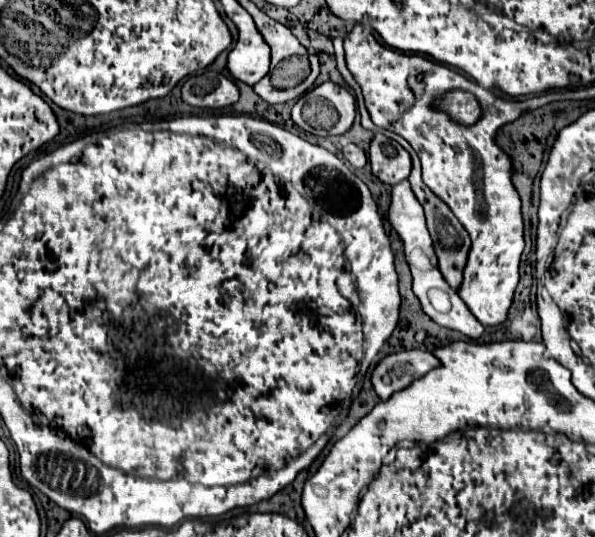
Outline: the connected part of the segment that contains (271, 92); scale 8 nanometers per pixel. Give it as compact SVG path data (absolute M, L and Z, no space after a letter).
M313 71L307 81L303 81L303 83L297 85L297 87L291 87L291 89L277 89L277 87L273 87L273 85L271 85L271 75L265 75L253 89L255 89L257 95L261 95L261 97L263 97L267 103L271 103L271 105L275 105L275 103L285 103L285 101L289 101L289 99L297 99L299 95L303 95L303 93L315 83L317 75L319 75L319 73Z

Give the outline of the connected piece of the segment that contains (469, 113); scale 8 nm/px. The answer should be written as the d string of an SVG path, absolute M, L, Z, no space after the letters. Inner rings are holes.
M451 91L445 95L445 99L439 103L441 109L445 109L455 121L463 123L463 125L471 125L479 119L481 115L481 107L477 103L477 99L467 93L467 91Z

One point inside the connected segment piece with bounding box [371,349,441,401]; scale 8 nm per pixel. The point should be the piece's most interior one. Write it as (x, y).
(395, 372)

